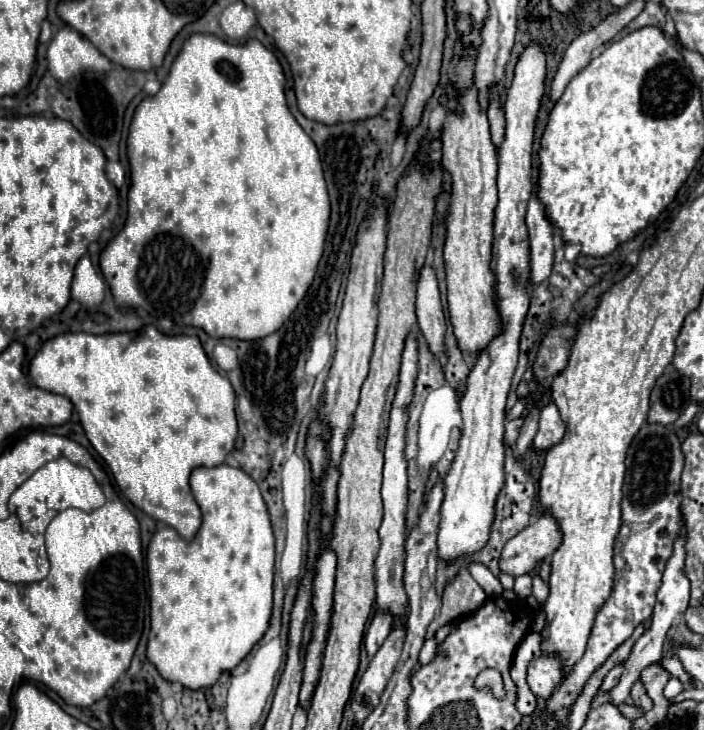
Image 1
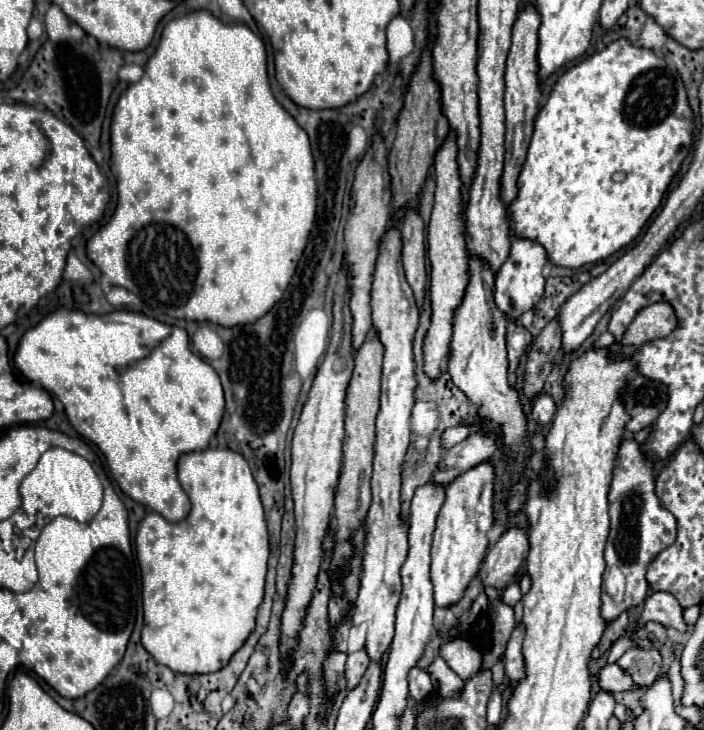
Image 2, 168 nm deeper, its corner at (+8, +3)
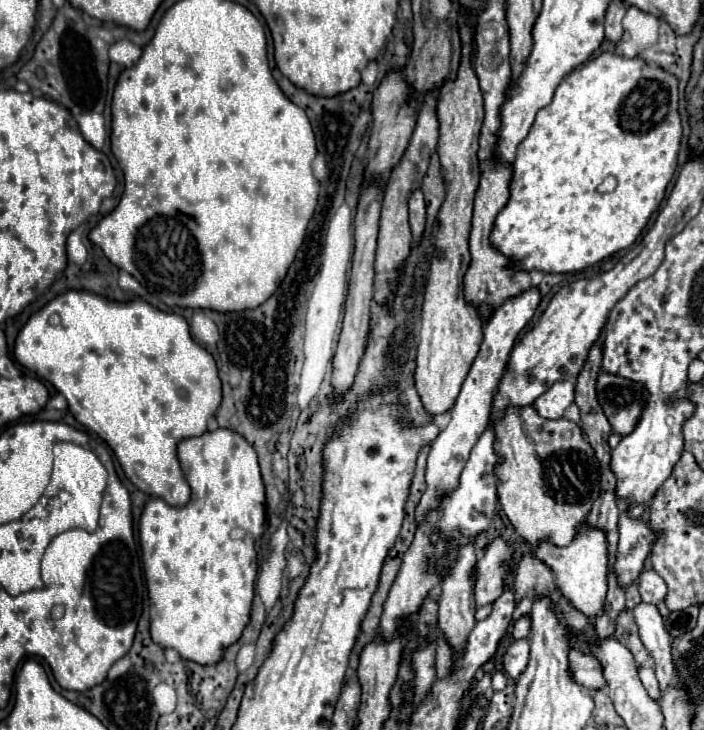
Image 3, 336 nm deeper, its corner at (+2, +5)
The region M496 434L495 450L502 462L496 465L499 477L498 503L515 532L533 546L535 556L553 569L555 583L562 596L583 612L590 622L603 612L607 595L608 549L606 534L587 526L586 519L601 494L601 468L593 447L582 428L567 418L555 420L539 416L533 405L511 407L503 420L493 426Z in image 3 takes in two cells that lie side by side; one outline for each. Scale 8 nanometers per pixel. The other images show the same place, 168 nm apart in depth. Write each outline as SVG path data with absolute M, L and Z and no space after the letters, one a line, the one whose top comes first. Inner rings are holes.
M529 405L509 408L503 420L495 423L493 429L496 434L495 450L502 459L495 468L499 477L498 503L513 529L533 549L541 541L559 547L569 546L586 523L593 503L601 494L601 468L582 428L567 418L542 418L535 407Z
M584 523L579 534L569 546L559 547L547 541L541 541L534 549L535 556L553 569L555 583L562 596L571 602L572 606L583 612L590 622L603 612L607 595L608 549L606 534L598 528L590 528Z

